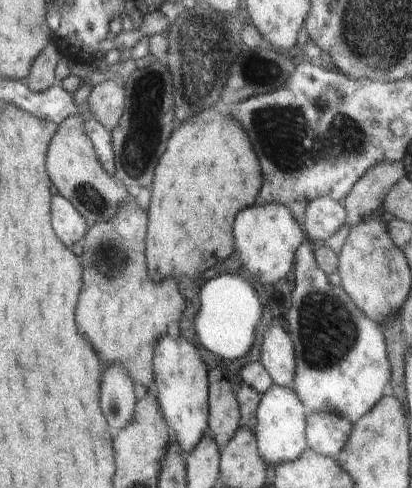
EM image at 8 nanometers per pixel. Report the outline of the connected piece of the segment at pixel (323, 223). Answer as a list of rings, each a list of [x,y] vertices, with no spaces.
[[[332,198],[309,200],[300,218],[303,230],[315,244],[322,244],[346,224],[347,211]]]

